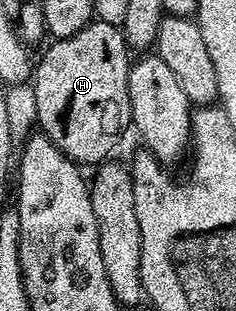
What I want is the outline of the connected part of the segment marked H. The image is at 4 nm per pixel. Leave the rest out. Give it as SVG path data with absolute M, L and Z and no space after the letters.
M97 19L76 35L49 42L46 54L32 69L36 95L37 128L69 161L79 166L97 166L118 145L122 128L130 121L128 75L132 53L121 28Z

